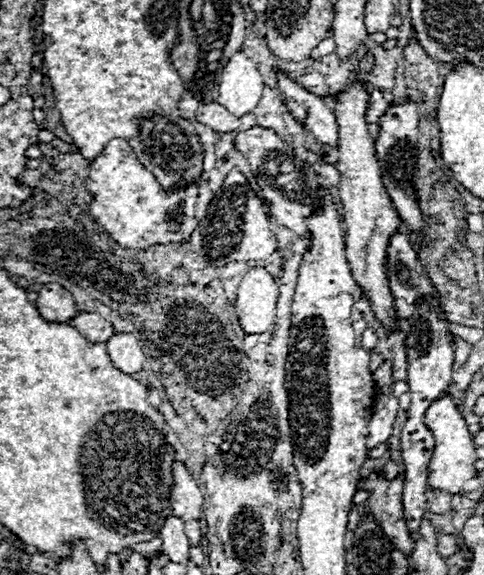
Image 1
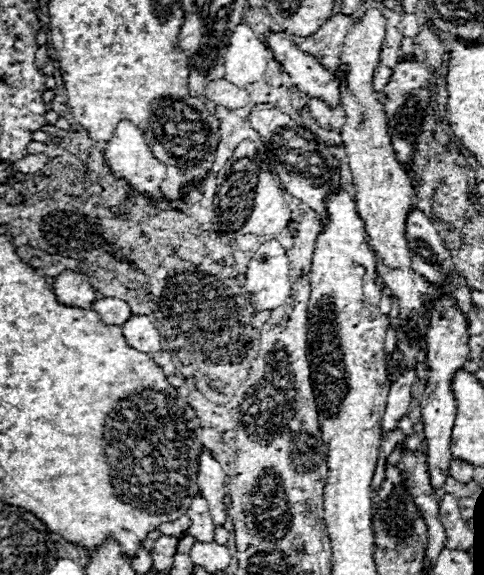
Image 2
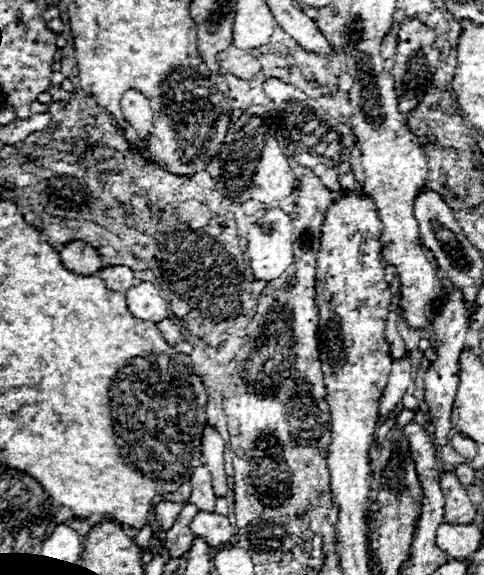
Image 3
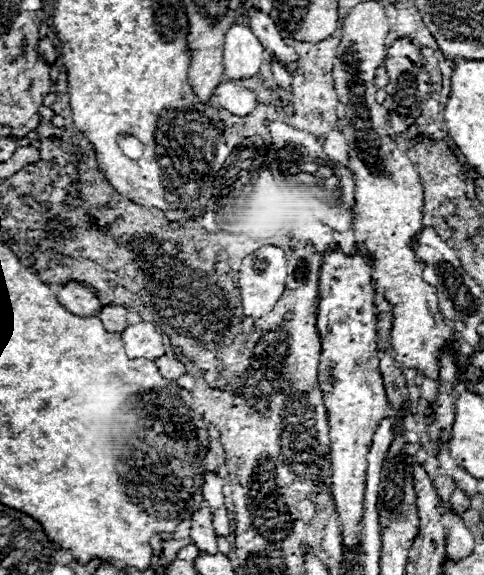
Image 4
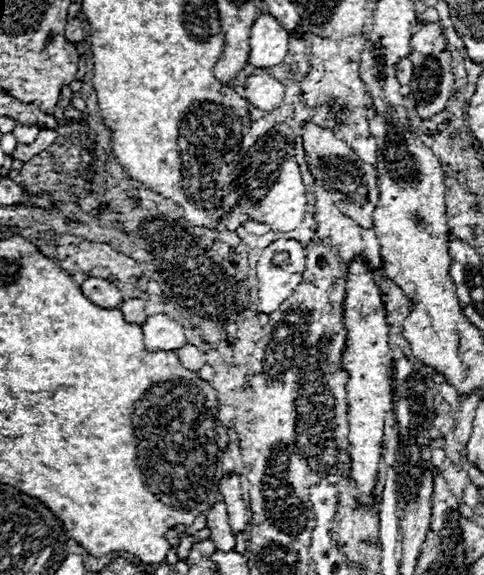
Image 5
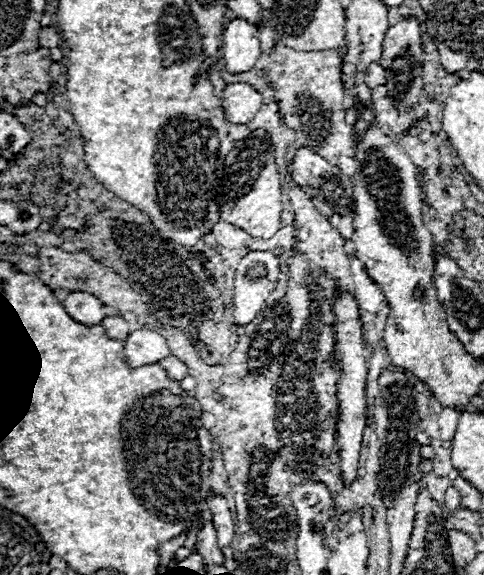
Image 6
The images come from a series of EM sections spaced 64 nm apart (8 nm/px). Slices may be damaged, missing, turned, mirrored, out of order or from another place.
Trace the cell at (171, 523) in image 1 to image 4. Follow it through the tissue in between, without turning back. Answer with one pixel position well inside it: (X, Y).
(202, 533)

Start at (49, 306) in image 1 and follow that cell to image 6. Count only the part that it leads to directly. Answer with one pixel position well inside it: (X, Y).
(86, 308)

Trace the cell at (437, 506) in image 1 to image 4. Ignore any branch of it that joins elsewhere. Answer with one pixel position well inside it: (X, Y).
(465, 481)

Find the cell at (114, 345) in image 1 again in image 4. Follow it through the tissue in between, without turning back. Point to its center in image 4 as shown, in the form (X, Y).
(141, 340)

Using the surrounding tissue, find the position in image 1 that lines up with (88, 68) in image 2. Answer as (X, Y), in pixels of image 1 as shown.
(82, 87)

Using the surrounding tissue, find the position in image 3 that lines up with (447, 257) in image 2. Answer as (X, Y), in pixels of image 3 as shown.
(452, 227)

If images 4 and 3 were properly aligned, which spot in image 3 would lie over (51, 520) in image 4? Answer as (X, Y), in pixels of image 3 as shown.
(51, 483)

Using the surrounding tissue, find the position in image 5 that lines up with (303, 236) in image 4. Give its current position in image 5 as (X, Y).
(325, 229)

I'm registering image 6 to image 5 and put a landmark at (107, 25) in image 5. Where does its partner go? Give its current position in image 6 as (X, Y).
(80, 37)

